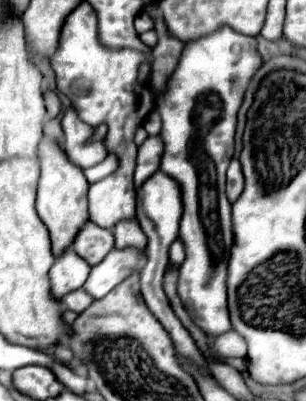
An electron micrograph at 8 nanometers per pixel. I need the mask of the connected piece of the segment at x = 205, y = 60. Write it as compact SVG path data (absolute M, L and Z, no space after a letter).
M224 26L184 46L178 70L170 78L170 90L156 104L162 116L160 136L164 140L160 170L180 182L184 200L180 238L186 244L186 260L180 266L178 294L192 320L212 336L232 328L226 304L226 276L234 236L224 186L226 168L234 154L236 112L250 76L260 64L262 58L256 50L256 40Z

